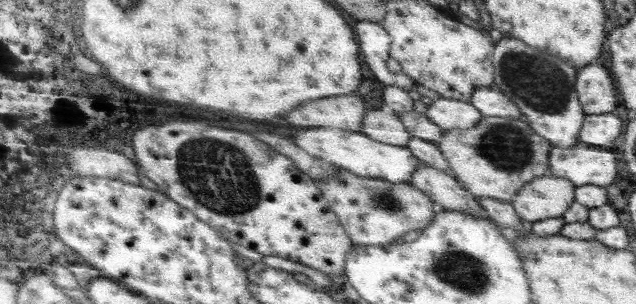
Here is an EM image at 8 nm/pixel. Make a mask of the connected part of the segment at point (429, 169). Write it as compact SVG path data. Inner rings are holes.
M418 162L410 180L412 186L420 188L424 194L430 196L430 200L438 206L436 212L444 208L458 212L476 212L480 208L476 200L458 184L458 180L452 174L446 174L430 164Z

